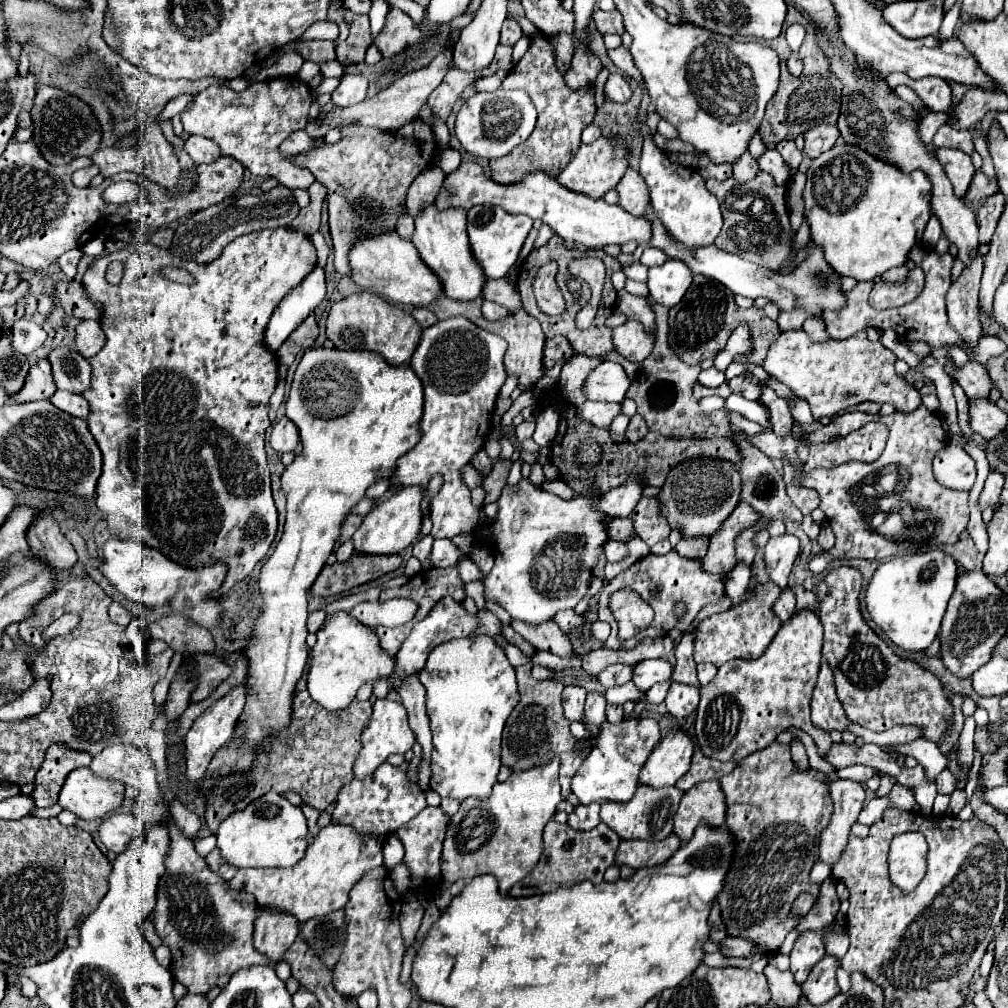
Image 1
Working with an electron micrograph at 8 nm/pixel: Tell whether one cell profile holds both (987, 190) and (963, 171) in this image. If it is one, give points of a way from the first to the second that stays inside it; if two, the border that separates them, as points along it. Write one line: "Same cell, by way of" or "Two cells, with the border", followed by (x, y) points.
Two cells, with the border (963, 199), (963, 196), (967, 193), (968, 187), (971, 185), (971, 180), (973, 179), (976, 170)

